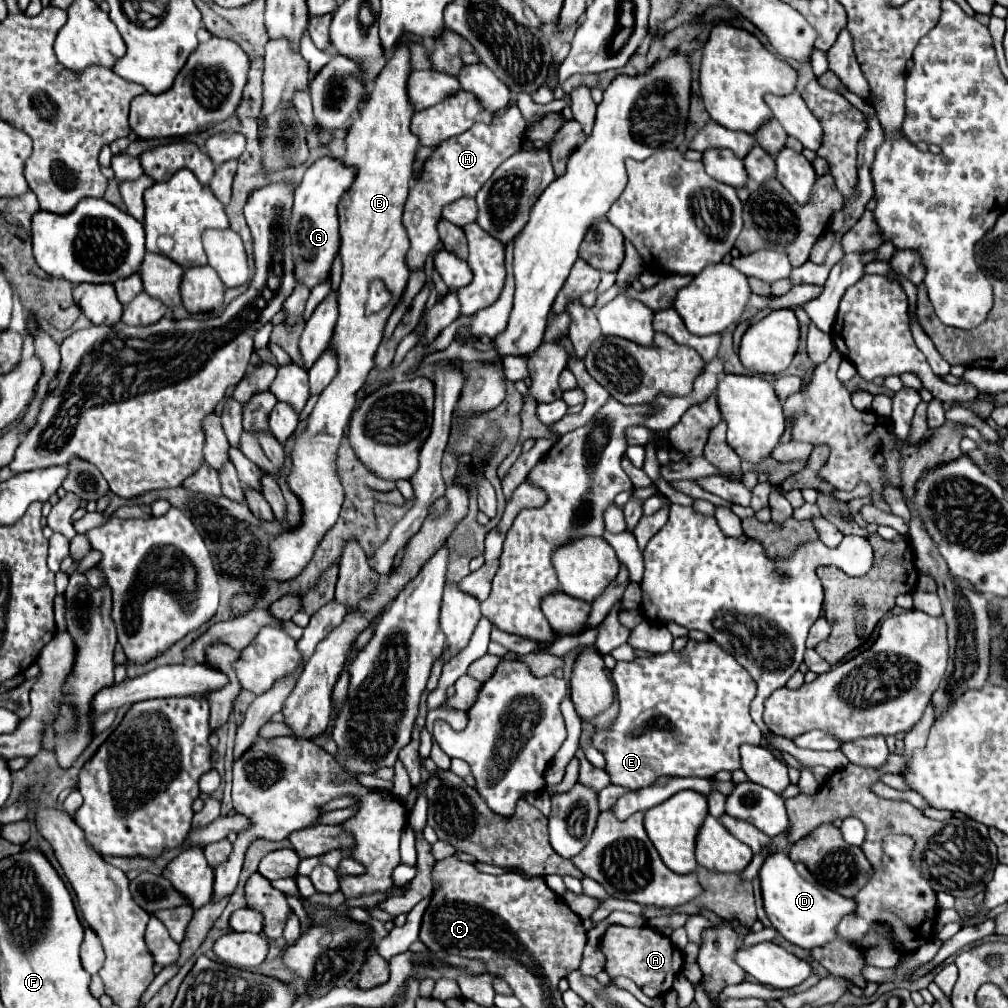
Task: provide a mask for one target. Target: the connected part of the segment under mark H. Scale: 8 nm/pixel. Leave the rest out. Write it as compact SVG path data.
M509 106L505 114L495 114L493 124L477 124L437 146L437 150L425 162L425 176L411 186L403 210L403 224L411 242L405 256L409 272L423 270L429 252L439 244L437 218L441 214L441 208L461 196L475 196L479 188L491 178L495 168L511 154L521 150L523 138L525 122L521 118L521 112L517 106Z

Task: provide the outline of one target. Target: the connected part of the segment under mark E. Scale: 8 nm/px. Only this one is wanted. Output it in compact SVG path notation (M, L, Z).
M689 640L685 644L683 650L675 652L675 650L669 650L665 654L655 654L655 656L645 656L645 658L635 658L631 662L617 662L617 666L613 668L611 672L611 678L613 678L613 684L615 684L615 690L617 690L617 698L619 698L619 716L615 720L615 724L611 726L611 732L595 732L593 734L593 746L603 752L605 760L607 760L607 772L611 776L611 782L613 784L619 784L619 786L627 786L627 788L645 788L645 786L651 786L655 782L655 778L659 776L701 776L701 778L713 778L719 770L737 770L741 766L741 756L739 756L739 748L741 744L761 744L761 730L755 726L755 722L751 720L749 716L749 704L751 700L755 698L755 692L757 692L757 684L753 680L753 676L733 658L733 654L729 654L727 650L723 650L717 642L713 640L707 640L707 642L695 642L695 640Z

